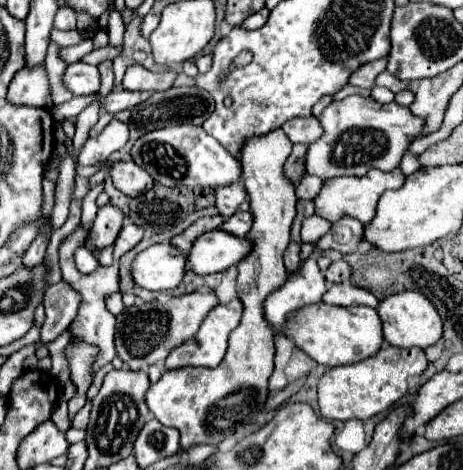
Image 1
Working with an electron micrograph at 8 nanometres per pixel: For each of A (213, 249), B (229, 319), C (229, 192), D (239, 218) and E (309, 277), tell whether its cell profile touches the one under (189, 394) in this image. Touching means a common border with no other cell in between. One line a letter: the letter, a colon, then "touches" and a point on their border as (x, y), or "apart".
A: touches (248, 251)
B: touches (226, 345)
C: touches (245, 189)
D: touches (252, 222)
E: touches (263, 304)

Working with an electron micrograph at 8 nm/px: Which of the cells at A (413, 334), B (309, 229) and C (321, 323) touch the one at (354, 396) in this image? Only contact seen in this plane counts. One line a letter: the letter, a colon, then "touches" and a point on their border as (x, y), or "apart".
A: touches (403, 347)
B: apart
C: touches (359, 361)

